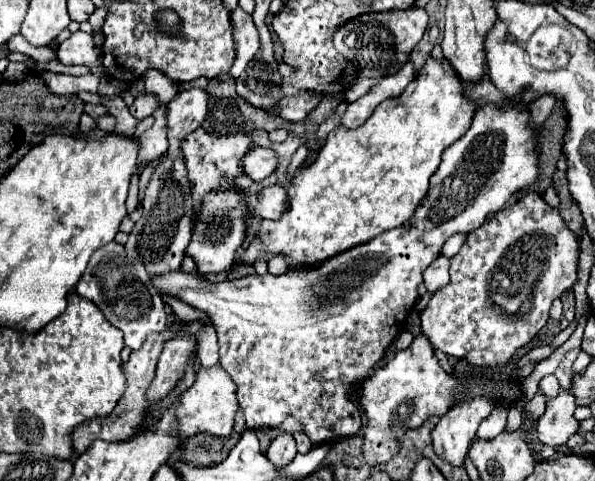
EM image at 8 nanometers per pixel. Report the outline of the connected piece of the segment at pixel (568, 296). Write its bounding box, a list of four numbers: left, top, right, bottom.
[561,291,575,322]

